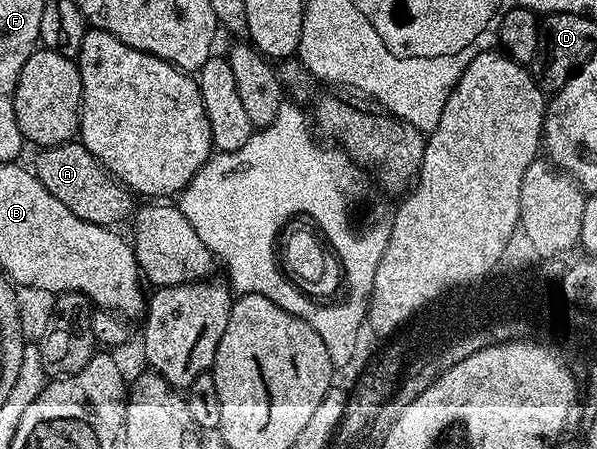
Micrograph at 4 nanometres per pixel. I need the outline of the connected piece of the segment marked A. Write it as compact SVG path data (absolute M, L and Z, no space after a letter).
M81 142L57 144L54 148L39 151L37 154L36 175L39 182L44 190L48 190L48 194L52 194L52 198L64 202L64 206L68 206L68 210L72 210L76 218L107 226L118 226L121 220L131 219L136 203L134 204L135 197L130 189L114 179L112 173Z

